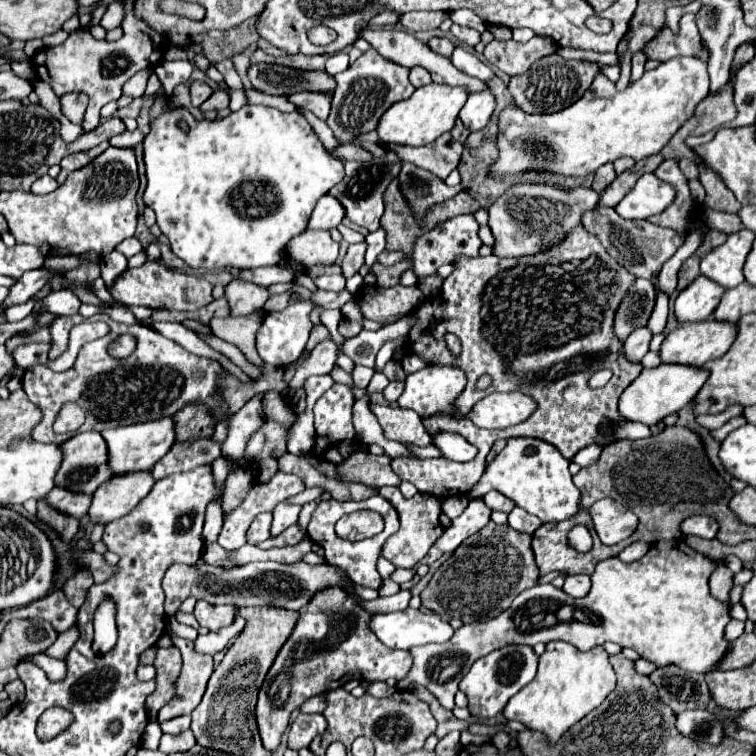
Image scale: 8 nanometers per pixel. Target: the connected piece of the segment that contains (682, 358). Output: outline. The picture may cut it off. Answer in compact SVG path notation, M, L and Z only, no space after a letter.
M708 318L704 322L682 322L680 328L670 332L660 348L662 362L688 364L688 366L704 366L704 362L720 358L734 342L738 330L734 322L724 322L716 318Z

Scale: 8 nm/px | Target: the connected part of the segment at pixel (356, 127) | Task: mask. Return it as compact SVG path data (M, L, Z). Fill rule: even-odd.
M368 50L364 52L354 64L350 64L344 72L336 74L334 76L338 86L336 86L336 96L332 96L332 110L326 118L326 124L330 126L330 130L334 132L334 138L338 140L338 144L352 144L356 142L356 138L364 132L370 132L370 130L376 130L378 126L378 120L380 116L398 100L404 100L408 98L416 88L412 88L410 80L408 80L408 68L402 68L398 64L394 64L392 60L376 54L376 50Z

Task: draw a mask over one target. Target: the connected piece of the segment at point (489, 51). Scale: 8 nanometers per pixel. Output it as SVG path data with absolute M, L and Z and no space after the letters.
M535 35L532 40L520 44L514 40L494 40L486 46L484 58L506 72L508 76L524 74L538 58L556 53L556 42L547 36Z

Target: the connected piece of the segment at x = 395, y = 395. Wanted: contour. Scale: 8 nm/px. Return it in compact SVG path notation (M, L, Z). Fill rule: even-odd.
M394 380L394 382L390 382L390 384L384 388L384 398L386 398L388 402L392 402L392 404L394 404L394 402L400 398L402 390L404 390L404 382Z

